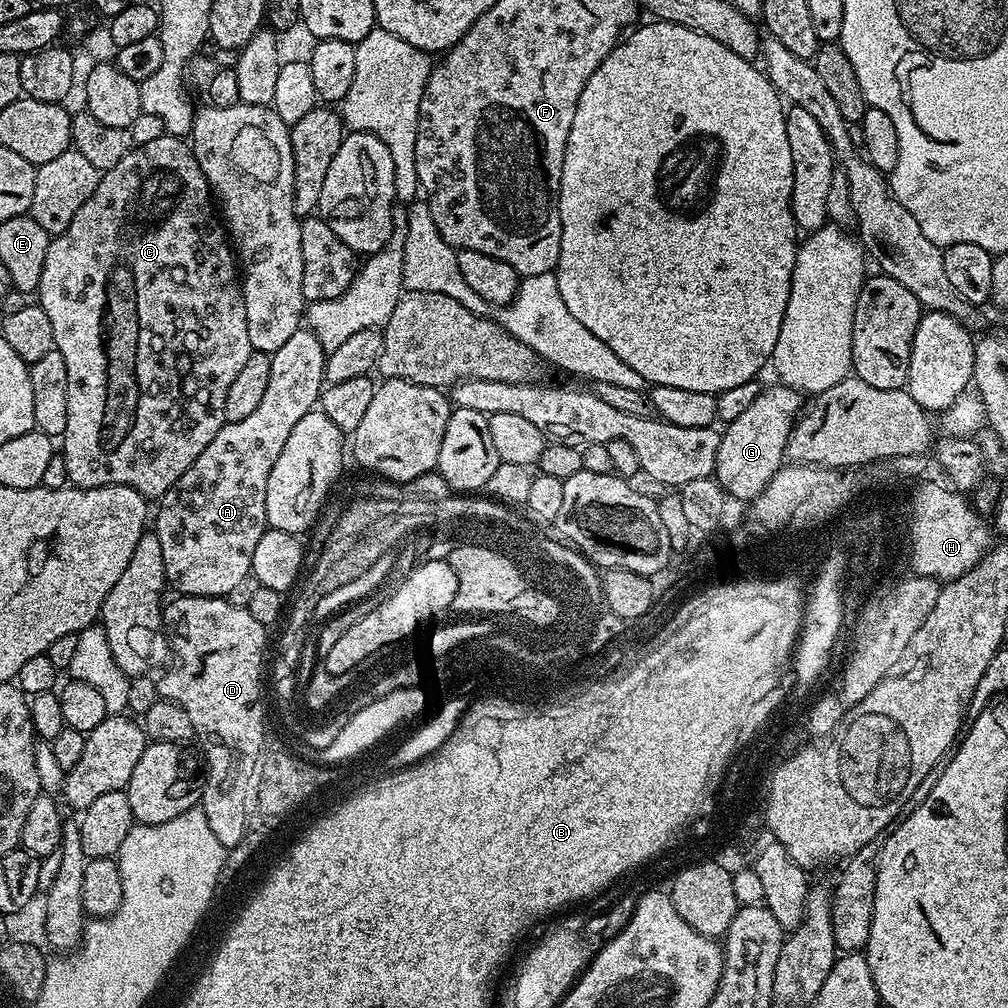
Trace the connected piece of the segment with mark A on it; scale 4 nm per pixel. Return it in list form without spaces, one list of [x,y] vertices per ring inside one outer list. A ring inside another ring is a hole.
[[[302,326],[290,334],[289,340],[271,353],[271,358],[270,382],[259,406],[247,418],[242,418],[242,422],[225,422],[218,434],[214,434],[214,442],[210,442],[210,446],[206,446],[206,450],[194,458],[186,474],[174,482],[165,496],[159,497],[160,509],[154,512],[154,535],[158,542],[162,542],[164,579],[171,587],[173,584],[177,588],[177,593],[228,598],[244,579],[249,579],[254,546],[258,546],[258,538],[262,538],[262,534],[269,529],[266,518],[266,478],[270,478],[270,470],[274,470],[274,462],[278,462],[278,454],[282,454],[282,446],[286,446],[290,430],[298,426],[298,418],[317,407],[320,393],[326,387],[326,353],[308,326]]]

